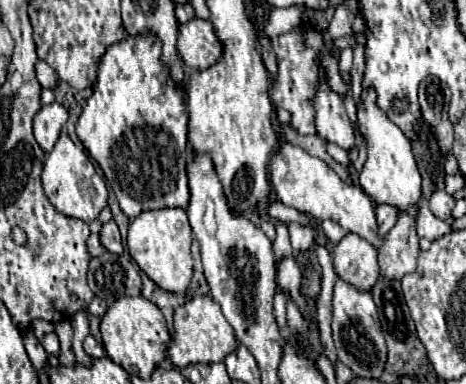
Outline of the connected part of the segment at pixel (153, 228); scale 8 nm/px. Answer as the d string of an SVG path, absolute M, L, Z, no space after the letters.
M157 209L157 211L143 211L135 217L129 225L127 233L127 247L131 257L137 265L165 291L183 293L193 275L193 259L191 259L191 225L187 219L185 209Z

